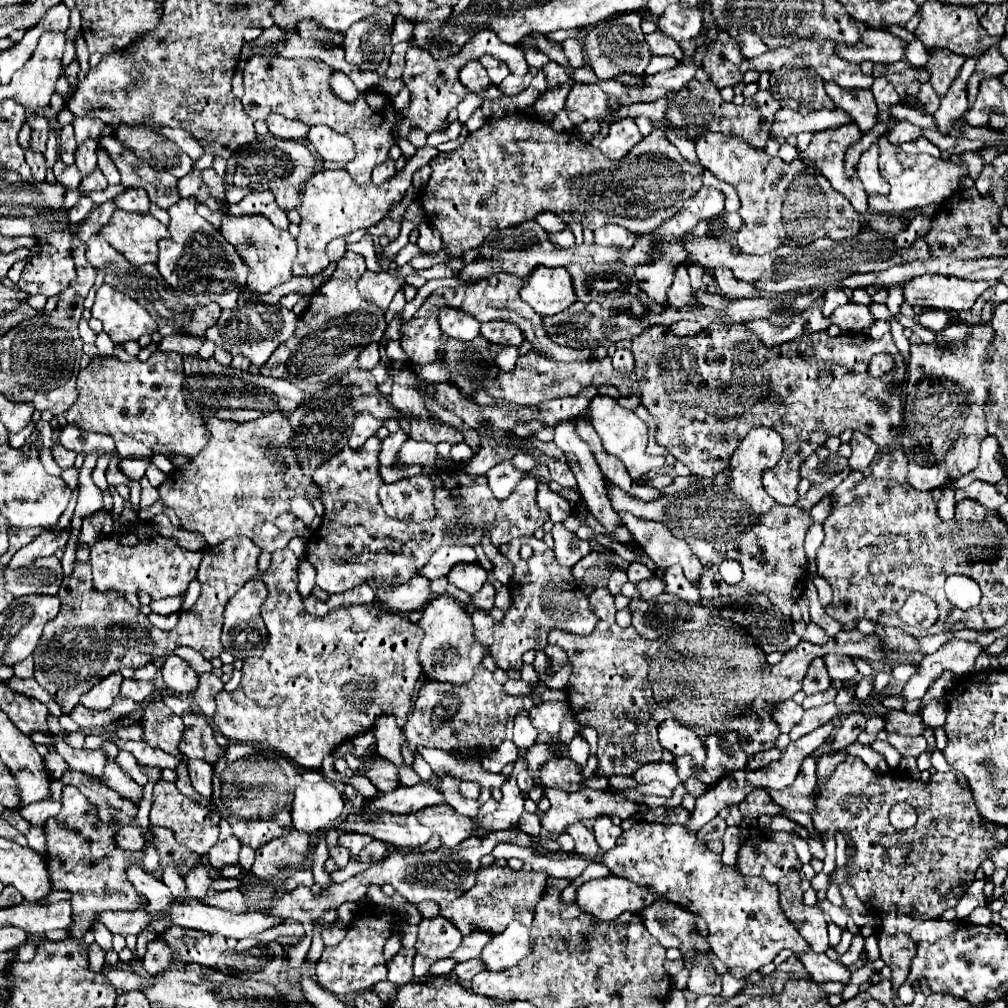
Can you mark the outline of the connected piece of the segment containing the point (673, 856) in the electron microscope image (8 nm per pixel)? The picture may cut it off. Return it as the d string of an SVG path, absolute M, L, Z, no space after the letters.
M636 822L630 830L622 832L618 838L616 846L600 856L600 862L608 866L608 870L614 876L628 878L634 884L648 886L656 894L664 896L666 900L690 910L692 914L698 914L704 918L708 926L708 942L712 952L728 966L730 974L736 978L746 978L750 972L770 964L780 950L788 948L794 954L804 954L810 952L810 946L806 940L798 934L794 924L788 920L784 914L780 900L778 900L778 888L770 884L762 876L744 876L740 870L734 866L724 866L720 856L710 852L706 848L706 842L700 842L696 832L690 832L682 824L658 824L658 822Z

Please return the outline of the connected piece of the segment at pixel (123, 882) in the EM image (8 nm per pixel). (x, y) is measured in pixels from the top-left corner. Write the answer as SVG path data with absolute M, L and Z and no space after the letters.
M72 786L64 788L62 810L58 816L50 818L44 824L44 830L48 840L48 848L46 848L48 872L52 872L54 888L72 892L72 908L76 908L76 920L80 920L80 928L76 928L76 932L70 932L72 936L78 938L86 930L90 930L88 920L92 918L94 912L134 910L138 908L138 904L146 902L146 898L132 888L126 876L126 870L132 862L142 864L144 848L138 852L118 848L114 842L116 828L102 822L96 810L86 800L86 796L80 794L76 788Z

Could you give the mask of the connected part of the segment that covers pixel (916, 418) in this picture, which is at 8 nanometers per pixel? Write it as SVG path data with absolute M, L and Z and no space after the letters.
M950 324L938 332L932 344L912 344L910 348L910 368L906 378L906 398L904 398L904 436L902 446L908 454L908 482L916 490L934 490L956 482L960 476L972 472L978 464L978 450L982 440L988 436L984 420L984 394L988 392L988 378L980 364L988 356L988 346L992 344L992 324Z

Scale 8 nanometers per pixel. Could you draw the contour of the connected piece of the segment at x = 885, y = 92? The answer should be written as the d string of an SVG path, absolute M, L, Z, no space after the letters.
M876 78L872 84L872 92L874 92L876 104L880 104L880 116L884 116L884 120L888 120L888 116L890 116L888 106L900 102L900 96L898 96L894 84L890 84L884 78Z

